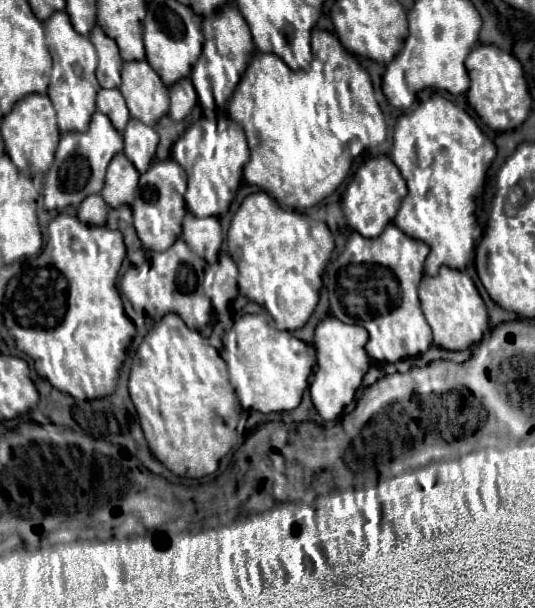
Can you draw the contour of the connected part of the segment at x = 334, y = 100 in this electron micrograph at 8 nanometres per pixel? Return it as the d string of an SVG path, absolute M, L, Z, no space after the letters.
M317 27L311 33L311 51L313 60L311 69L307 71L295 71L273 53L257 51L251 63L247 65L227 107L229 118L243 127L249 141L251 157L243 169L245 181L257 185L259 189L275 197L281 207L291 209L307 209L329 197L351 171L353 159L361 155L363 149L377 147L387 137L385 117L375 99L371 77L367 69L359 65L357 57L351 57L343 49L343 45L339 45L339 39L333 33Z

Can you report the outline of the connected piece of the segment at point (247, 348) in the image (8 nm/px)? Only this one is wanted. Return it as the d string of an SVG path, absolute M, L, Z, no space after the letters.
M267 311L237 318L223 337L221 356L228 366L230 383L244 409L261 413L291 411L301 403L315 359L307 343L299 341L289 331L279 331L275 325L267 325L267 321L273 321Z

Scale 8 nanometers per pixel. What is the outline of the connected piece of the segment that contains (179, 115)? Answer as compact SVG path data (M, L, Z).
M191 75L185 78L190 79L183 78L181 81L177 81L175 85L169 87L169 97L171 97L169 115L171 115L171 119L175 119L175 121L185 119L198 102L195 87L193 87L193 83L191 83Z

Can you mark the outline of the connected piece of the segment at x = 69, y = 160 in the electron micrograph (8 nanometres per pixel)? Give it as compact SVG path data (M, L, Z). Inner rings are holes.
M95 111L89 123L89 129L85 133L65 133L61 135L61 143L55 153L55 161L51 169L45 175L43 183L43 197L45 197L45 209L47 211L59 211L67 205L77 207L85 197L91 193L99 193L103 189L105 169L113 155L123 151L123 137L121 133L111 125L109 117Z

